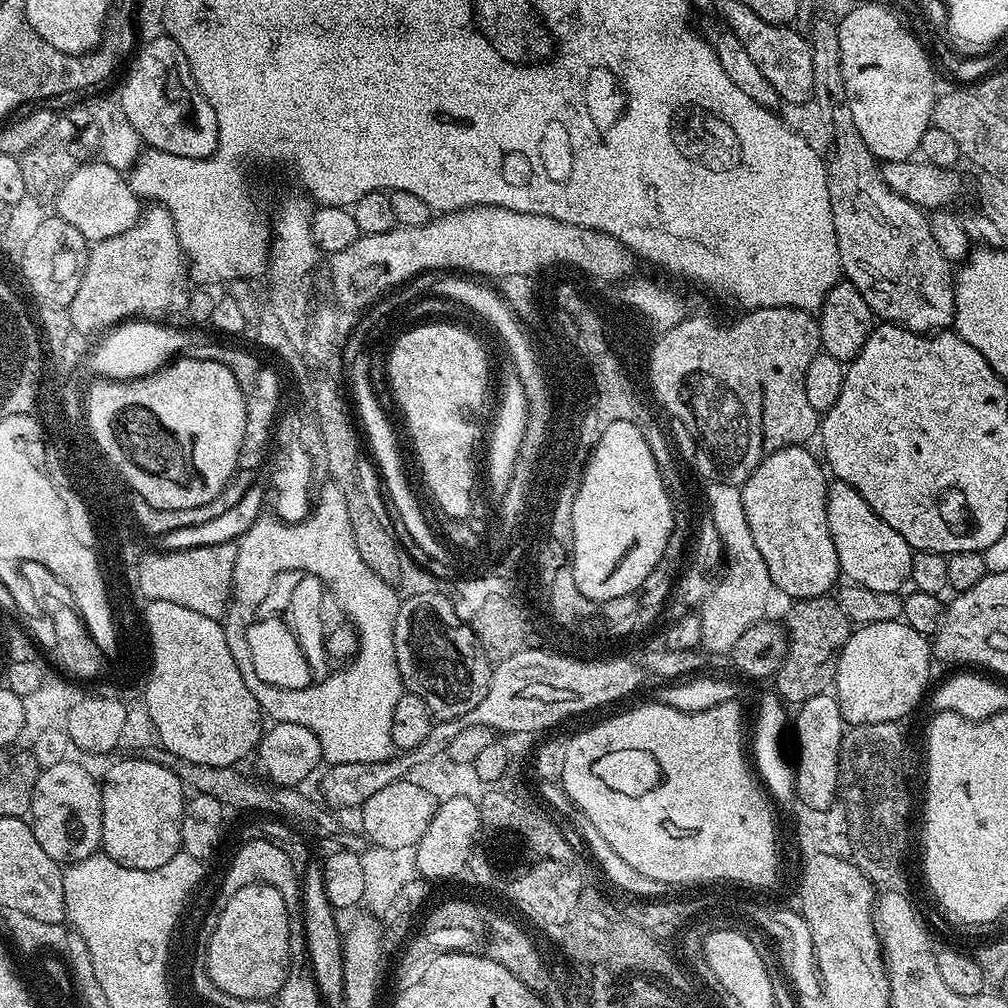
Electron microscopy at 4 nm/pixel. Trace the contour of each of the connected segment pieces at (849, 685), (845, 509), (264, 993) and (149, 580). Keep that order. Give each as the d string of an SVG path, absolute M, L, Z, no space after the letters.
M903 619L857 627L840 651L836 663L834 695L840 704L845 725L903 721L903 716L910 715L919 706L924 691L925 696L929 691L928 675L932 672L932 664L934 665L934 648L929 637L918 634L918 630L904 623Z
M833 479L828 485L826 498L826 522L830 526L830 534L834 538L834 550L838 550L840 571L851 583L861 584L870 590L890 590L900 592L903 584L909 583L910 562L913 549L894 530L894 526L886 526L878 514L846 482Z
M241 883L236 892L219 905L216 925L208 936L203 970L218 990L238 999L268 1000L288 973L290 926L286 902L274 886Z
M235 543L204 545L201 548L176 551L152 550L147 556L143 582L149 601L174 602L186 610L198 610L206 618L220 620L227 613L232 599L232 579L236 561Z

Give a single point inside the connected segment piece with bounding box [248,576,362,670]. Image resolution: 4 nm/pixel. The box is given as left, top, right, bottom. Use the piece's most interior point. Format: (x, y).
(318, 624)

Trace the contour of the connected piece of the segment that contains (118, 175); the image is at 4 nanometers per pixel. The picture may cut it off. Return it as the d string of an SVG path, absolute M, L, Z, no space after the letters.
M84 162L75 167L68 176L68 180L61 186L54 199L55 215L61 216L66 222L78 230L90 242L114 238L126 230L130 230L142 219L141 197L134 194L132 187L128 185L125 173L103 162Z

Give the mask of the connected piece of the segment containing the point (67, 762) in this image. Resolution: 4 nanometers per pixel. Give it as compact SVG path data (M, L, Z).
M72 758L64 759L57 765L45 767L36 779L30 823L38 846L50 854L61 865L77 864L88 856L97 855L101 847L102 806L100 805L100 784Z

